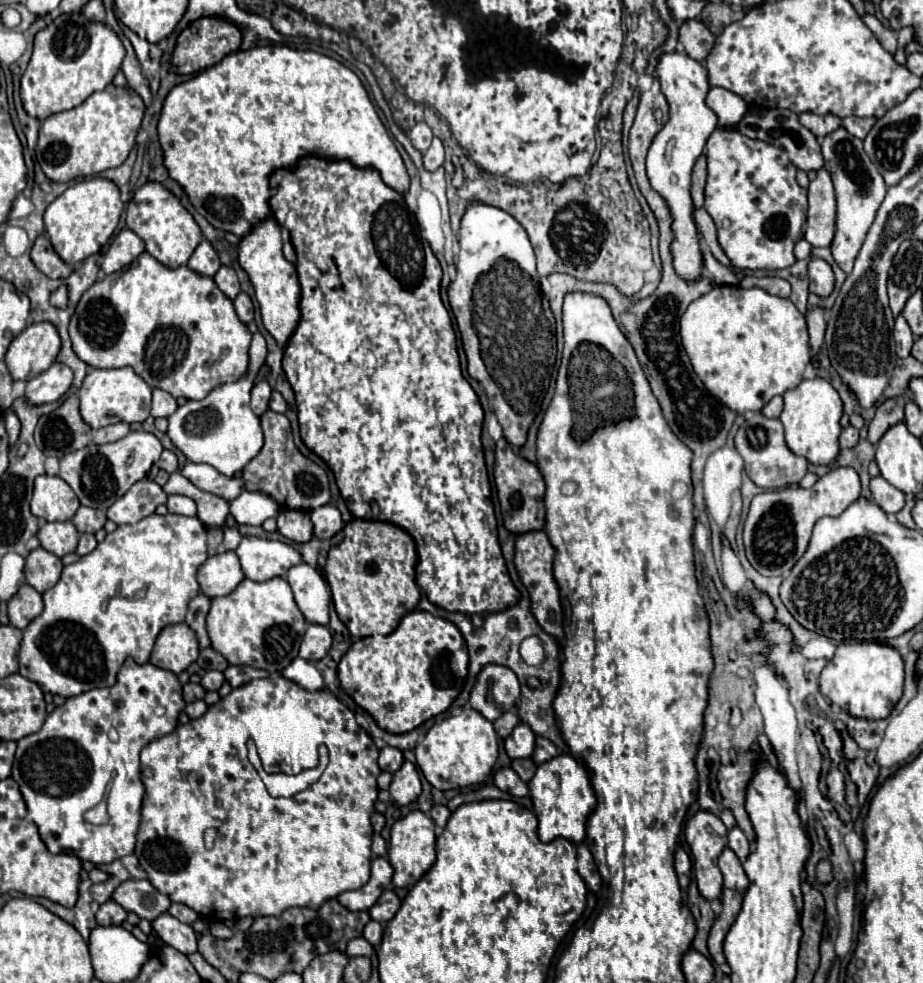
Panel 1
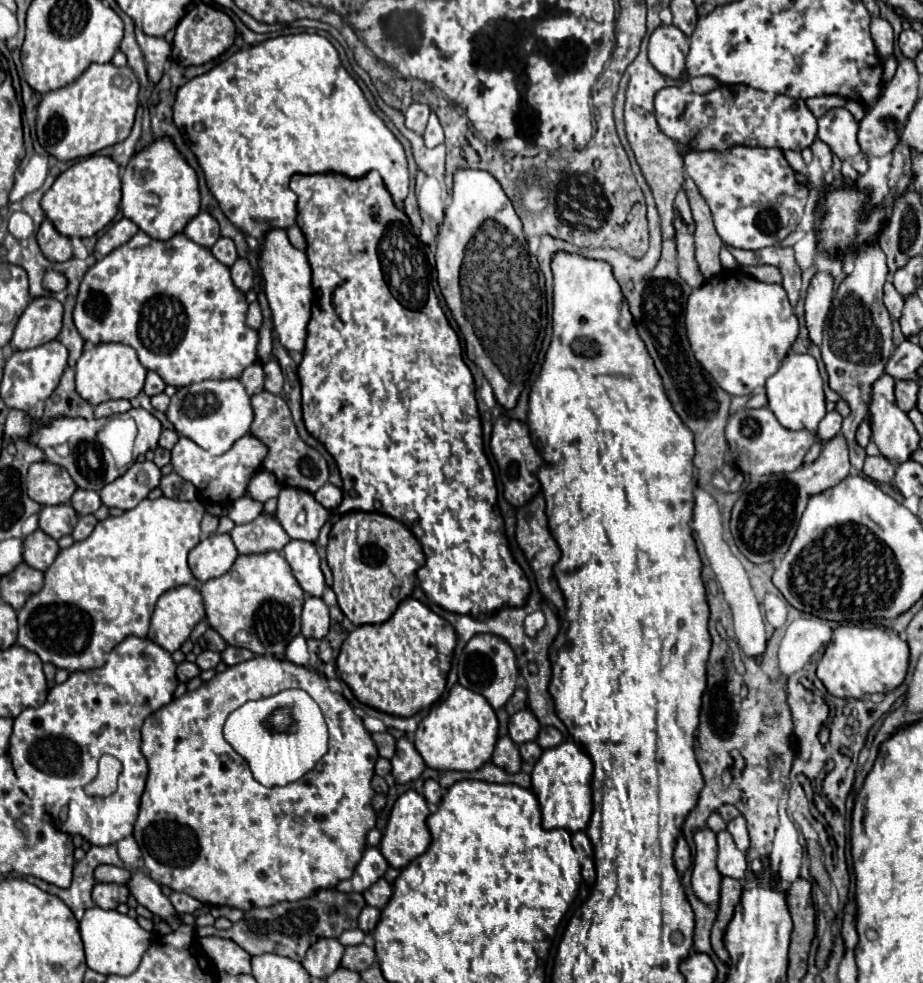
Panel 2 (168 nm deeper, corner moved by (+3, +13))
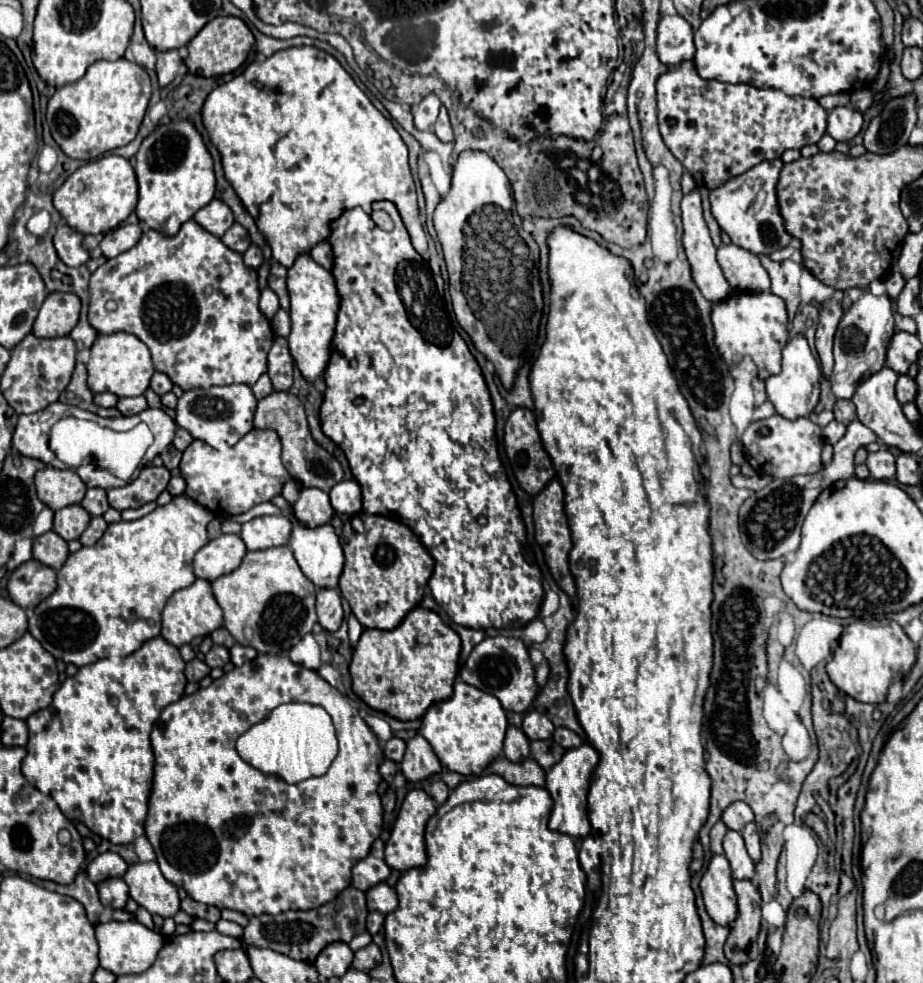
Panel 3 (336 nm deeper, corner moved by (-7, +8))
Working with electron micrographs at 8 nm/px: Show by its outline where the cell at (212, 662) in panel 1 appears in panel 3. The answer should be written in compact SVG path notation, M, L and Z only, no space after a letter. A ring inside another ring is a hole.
M224 627L216 629L216 631L214 631L210 637L212 637L212 641L214 641L216 645L226 645L228 649L230 649L230 647L236 643L236 641L234 641L234 637L232 637L232 635L230 635L230 633L228 633Z

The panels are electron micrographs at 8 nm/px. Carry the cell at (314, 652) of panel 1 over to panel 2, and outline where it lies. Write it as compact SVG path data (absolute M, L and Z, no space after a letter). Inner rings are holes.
M306 598L302 612L302 636L304 638L324 638L330 628L328 606L322 598Z

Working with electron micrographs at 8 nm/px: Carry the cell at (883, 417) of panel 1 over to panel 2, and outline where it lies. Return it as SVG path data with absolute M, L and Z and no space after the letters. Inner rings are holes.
M866 416L866 418L862 420L862 424L858 426L858 430L856 430L856 442L864 448L864 446L868 444L870 434L872 434L872 430L870 430L870 416Z

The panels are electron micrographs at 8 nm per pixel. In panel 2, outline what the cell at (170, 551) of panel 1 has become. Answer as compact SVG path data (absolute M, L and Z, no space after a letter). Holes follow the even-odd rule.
M158 498L158 500L142 500L134 510L128 510L124 512L122 516L108 516L106 520L98 522L94 532L82 540L82 542L74 542L70 548L64 548L60 550L58 558L54 560L54 564L44 572L44 588L36 594L36 596L30 596L28 602L24 604L24 608L18 610L18 646L34 652L40 656L40 660L44 664L52 664L54 668L64 668L68 670L70 674L72 672L84 672L84 670L94 670L94 668L100 668L106 662L106 656L128 636L136 636L136 638L146 638L148 636L148 626L150 626L150 618L152 618L152 612L154 612L154 606L158 602L158 598L162 594L166 594L168 590L174 590L178 586L184 586L184 584L190 584L194 580L190 568L188 568L188 552L200 542L200 520L204 516L204 506L196 500L196 502L180 502L180 500L172 500L172 498Z

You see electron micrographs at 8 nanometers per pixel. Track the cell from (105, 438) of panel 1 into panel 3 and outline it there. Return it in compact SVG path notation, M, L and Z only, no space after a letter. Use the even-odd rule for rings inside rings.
M138 395L138 397L122 397L116 407L122 411L122 415L136 415L144 411L148 405L146 405L146 397Z

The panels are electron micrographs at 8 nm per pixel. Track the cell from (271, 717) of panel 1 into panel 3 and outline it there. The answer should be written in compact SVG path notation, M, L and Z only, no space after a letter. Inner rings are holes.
M260 653L256 659L224 673L210 687L180 697L160 713L150 733L150 743L154 751L154 779L144 825L146 837L150 837L164 877L176 887L184 887L194 901L218 909L234 909L246 917L322 907L350 885L352 867L368 855L370 845L380 835L382 805L376 789L382 781L378 767L384 755L378 737L338 689L330 689L318 673L292 663L286 655ZM292 701L322 705L334 721L340 747L326 775L310 777L294 785L264 775L236 751L236 739L242 733L254 723L264 721L266 713L274 707ZM286 837L352 837L352 843L286 843Z

